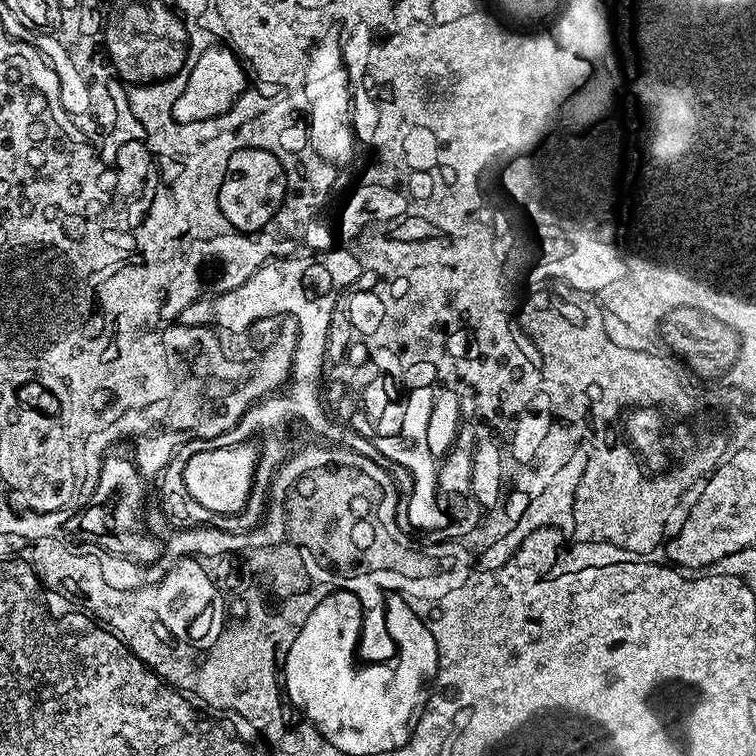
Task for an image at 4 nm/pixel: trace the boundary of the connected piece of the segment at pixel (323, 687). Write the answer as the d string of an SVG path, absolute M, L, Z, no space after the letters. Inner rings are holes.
M329 591L322 597L314 618L307 620L305 632L292 650L296 657L289 662L291 688L308 704L308 713L324 732L328 732L328 740L340 744L344 752L380 752L383 748L396 748L410 729L408 719L412 717L412 708L420 702L424 680L435 676L436 670L428 624L420 621L420 612L404 600L401 604L390 604L392 624L395 628L404 626L404 652L398 654L396 660L388 660L388 668L348 668L348 644L354 644L356 620L361 620L364 605L354 592ZM308 648L312 648L312 660L304 656ZM416 650L420 660L412 664L412 654Z

